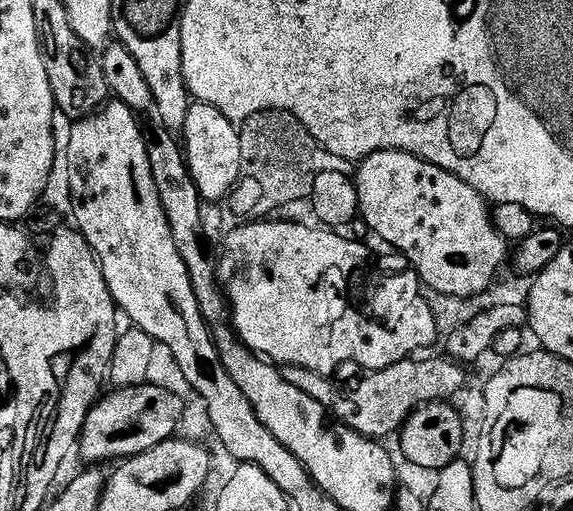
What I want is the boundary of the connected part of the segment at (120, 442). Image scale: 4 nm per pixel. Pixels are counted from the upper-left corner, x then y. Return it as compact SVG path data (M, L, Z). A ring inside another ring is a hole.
M145 383L110 392L109 396L108 393L101 395L96 401L80 431L78 453L89 465L103 465L103 460L123 461L173 439L179 433L176 431L184 420L184 400L179 391Z

